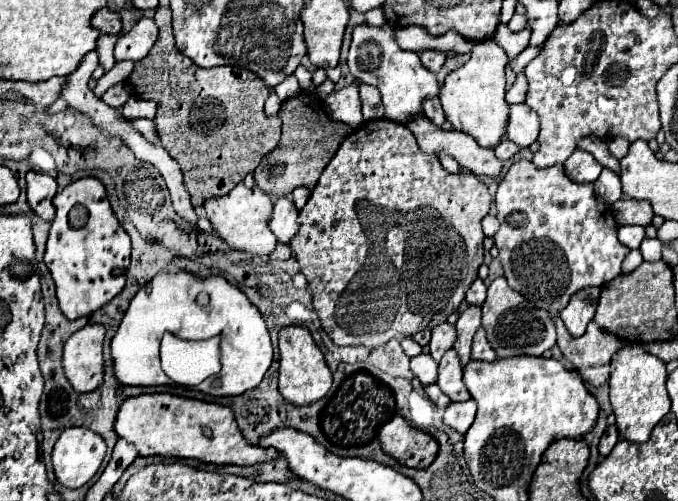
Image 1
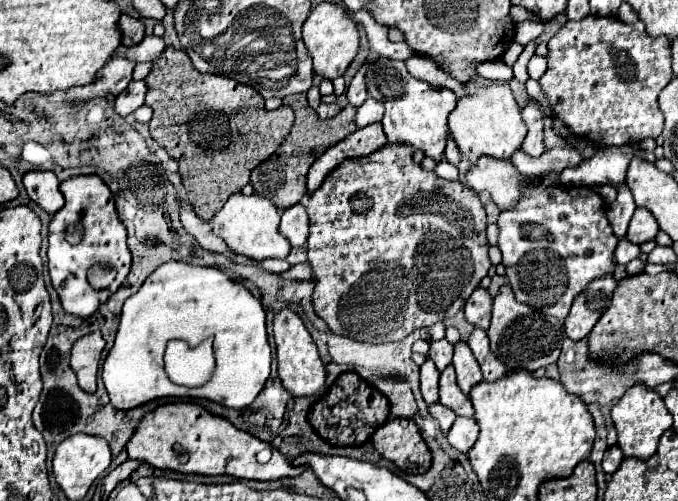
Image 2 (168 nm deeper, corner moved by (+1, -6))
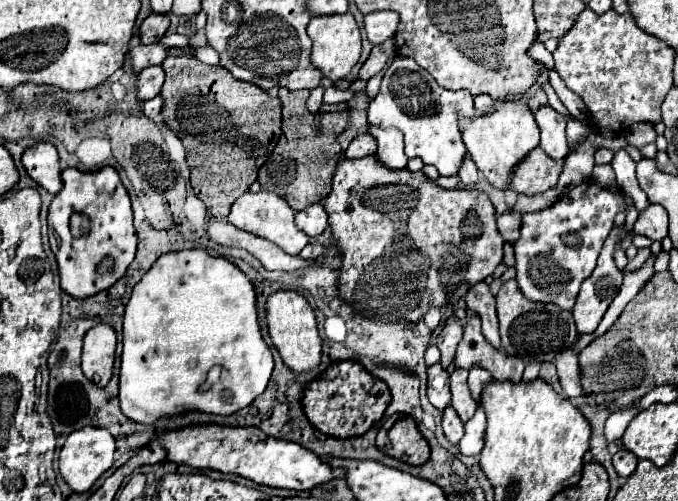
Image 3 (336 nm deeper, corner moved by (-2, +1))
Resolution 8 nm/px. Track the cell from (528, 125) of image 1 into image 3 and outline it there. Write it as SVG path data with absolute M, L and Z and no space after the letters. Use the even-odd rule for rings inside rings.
M550 105L538 107L534 113L536 123L540 127L540 149L550 155L552 159L562 159L568 155L568 143L566 143L566 121L564 117L554 111Z

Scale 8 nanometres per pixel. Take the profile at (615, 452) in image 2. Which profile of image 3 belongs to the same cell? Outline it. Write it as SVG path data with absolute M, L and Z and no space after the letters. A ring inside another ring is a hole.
M620 449L618 453L612 455L612 463L614 463L614 469L616 469L618 475L628 477L628 475L634 473L638 457L634 457L634 453L630 453L628 449Z

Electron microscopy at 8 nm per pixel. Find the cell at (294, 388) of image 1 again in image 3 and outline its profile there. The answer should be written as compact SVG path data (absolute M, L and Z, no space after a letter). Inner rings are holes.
M296 291L272 293L266 303L266 319L268 319L268 335L288 369L292 369L294 373L318 369L322 359L322 339L318 335L314 311L300 293Z

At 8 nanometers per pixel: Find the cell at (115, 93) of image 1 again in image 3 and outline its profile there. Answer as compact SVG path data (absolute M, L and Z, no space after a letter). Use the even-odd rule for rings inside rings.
M146 67L138 73L136 81L136 97L140 101L152 99L160 93L160 87L164 83L164 71L160 67Z

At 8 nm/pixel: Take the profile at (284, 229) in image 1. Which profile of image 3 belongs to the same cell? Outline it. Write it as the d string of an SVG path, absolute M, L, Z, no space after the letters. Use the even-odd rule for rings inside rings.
M316 203L316 205L310 205L310 207L302 209L302 211L296 211L294 223L308 237L320 235L326 229L326 211L324 211L322 203Z

